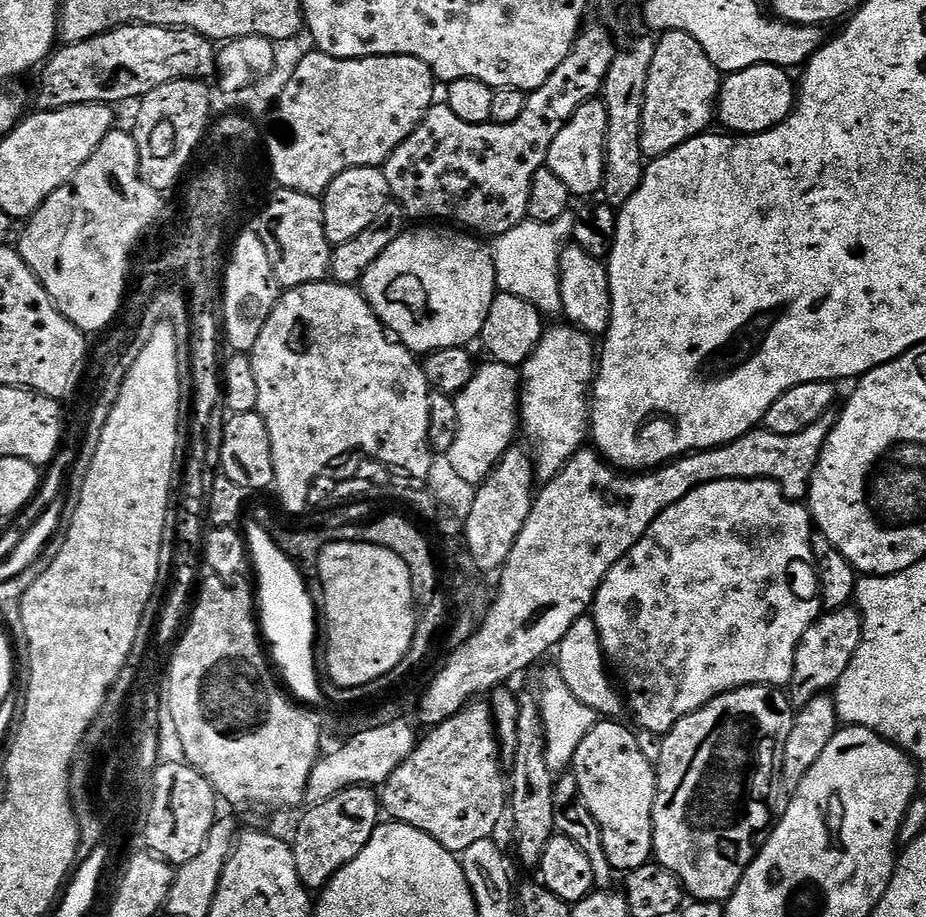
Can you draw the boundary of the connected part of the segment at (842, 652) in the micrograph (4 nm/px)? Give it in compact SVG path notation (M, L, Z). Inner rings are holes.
M855 606L834 608L825 611L820 619L810 626L810 630L806 630L802 642L798 642L794 658L794 674L790 685L790 699L793 705L802 706L835 689L842 674L846 674L846 666L850 666L858 650L863 621L859 608Z

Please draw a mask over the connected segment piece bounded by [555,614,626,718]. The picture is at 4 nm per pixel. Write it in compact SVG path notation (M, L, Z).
M591 615L580 616L578 622L574 622L570 630L566 630L566 638L562 638L555 656L560 663L557 665L562 674L562 682L566 682L566 686L570 686L574 696L584 706L590 706L597 717L616 718L619 717L620 711L622 713L625 711L625 701L610 675L610 668L604 659L604 651L600 645L598 626L592 621Z

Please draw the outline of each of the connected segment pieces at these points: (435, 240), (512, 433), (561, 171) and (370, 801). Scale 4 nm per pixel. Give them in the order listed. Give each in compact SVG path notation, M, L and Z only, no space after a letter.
M416 226L413 232L412 229L405 230L382 250L380 257L366 270L362 291L381 324L409 352L427 354L443 348L463 348L479 337L498 293L492 249L483 239L464 230L453 230L448 226Z
M495 362L481 363L476 372L466 382L464 389L454 397L456 409L458 410L458 438L454 438L454 446L450 446L447 456L456 473L463 481L479 486L483 480L491 474L496 465L500 462L500 457L513 447L512 440L518 436L518 417L520 415L520 382L521 373L510 365L498 364Z
M603 99L591 100L578 106L578 110L574 110L570 122L566 122L562 130L558 130L558 138L554 138L550 146L546 166L554 170L554 174L558 174L562 182L566 182L573 197L592 196L595 192L597 195L601 191L604 183L604 147L606 146L607 125L606 106Z
M365 786L342 790L338 794L334 794L334 798L326 798L326 802L311 805L307 810L309 812L296 824L296 837L291 837L290 840L294 854L294 866L298 866L298 878L302 878L305 888L323 890L327 886L328 880L334 878L334 874L338 874L338 870L342 870L342 866L346 866L354 858L358 858L358 854L362 854L362 850L366 846L366 842L370 842L377 824L381 823L382 805L379 795L371 787Z

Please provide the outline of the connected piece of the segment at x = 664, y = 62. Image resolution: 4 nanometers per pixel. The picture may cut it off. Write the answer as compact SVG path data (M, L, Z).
M666 32L656 40L654 50L654 62L650 62L650 78L646 78L646 98L642 106L642 134L640 145L642 154L649 161L657 160L666 155L670 150L682 146L688 140L696 136L703 136L709 131L708 128L714 124L716 114L716 101L720 99L720 85L722 74L706 58L706 50L690 38L685 32Z

